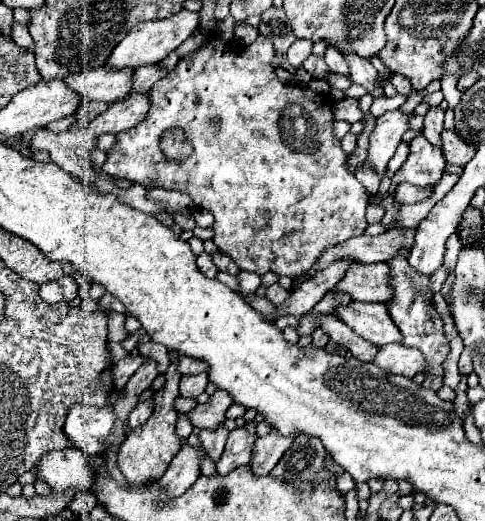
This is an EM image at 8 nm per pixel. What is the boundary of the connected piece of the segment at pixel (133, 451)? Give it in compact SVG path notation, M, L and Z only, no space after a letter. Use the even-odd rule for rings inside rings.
M168 350L168 356L170 356L170 366L164 374L166 382L158 392L154 392L154 396L158 396L158 406L154 406L154 414L150 416L150 420L144 426L140 426L128 434L128 438L122 442L120 452L118 452L118 468L130 486L144 486L150 482L158 482L162 478L162 474L166 472L166 468L170 466L172 458L178 454L178 450L184 444L182 438L176 434L178 412L174 410L174 400L180 396L178 394L180 374L178 374L178 368L174 366L174 358L178 356L178 352Z

